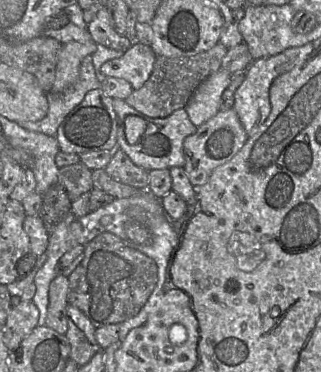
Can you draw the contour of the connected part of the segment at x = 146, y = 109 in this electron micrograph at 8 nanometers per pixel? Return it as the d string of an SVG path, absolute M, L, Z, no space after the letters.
M217 42L210 49L191 56L157 57L153 71L145 84L124 100L142 114L151 118L165 118L174 111L184 108L197 87L221 67L228 48Z

